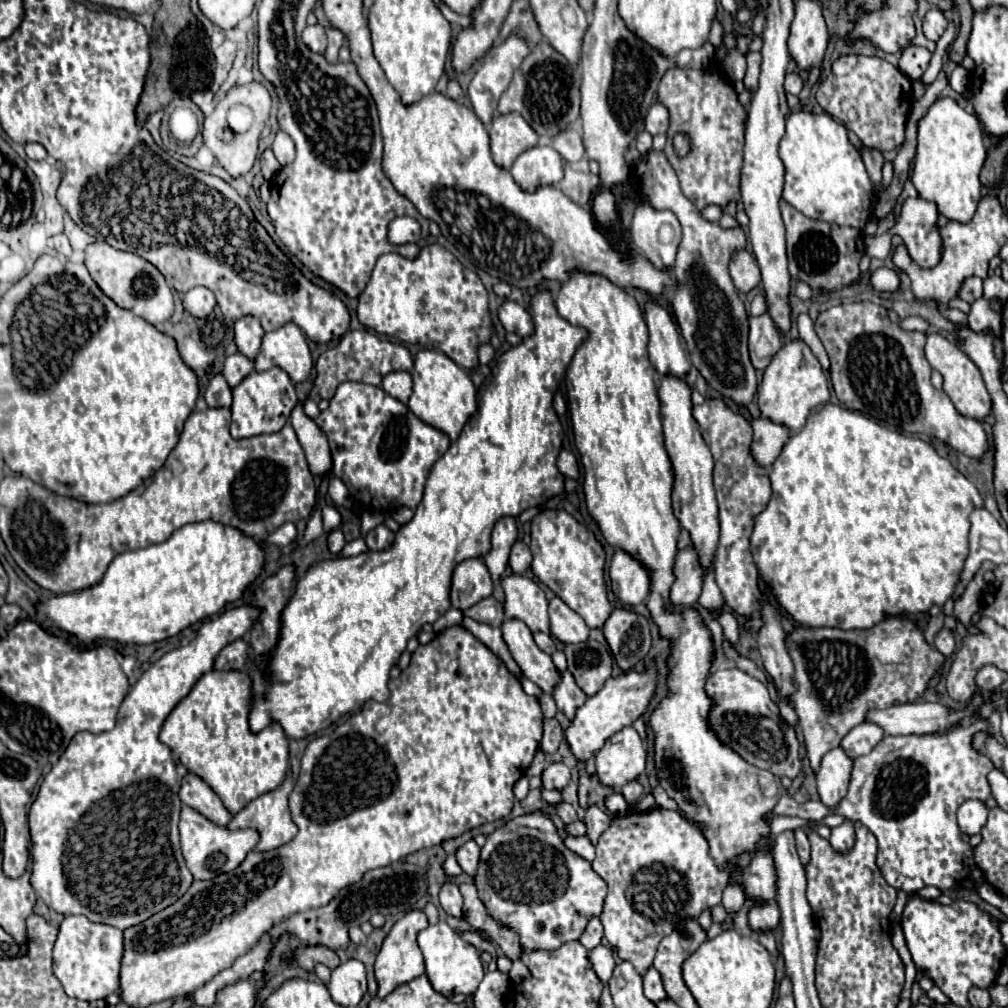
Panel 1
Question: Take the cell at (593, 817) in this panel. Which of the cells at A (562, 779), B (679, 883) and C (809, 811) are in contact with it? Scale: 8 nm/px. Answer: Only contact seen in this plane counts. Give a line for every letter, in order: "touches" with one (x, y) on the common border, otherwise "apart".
A: apart
B: touches (605, 831)
C: apart

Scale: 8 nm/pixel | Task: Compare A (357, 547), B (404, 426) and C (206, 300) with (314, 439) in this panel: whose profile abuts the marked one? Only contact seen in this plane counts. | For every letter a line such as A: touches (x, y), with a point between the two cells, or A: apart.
A: apart
B: touches (328, 444)
C: apart

